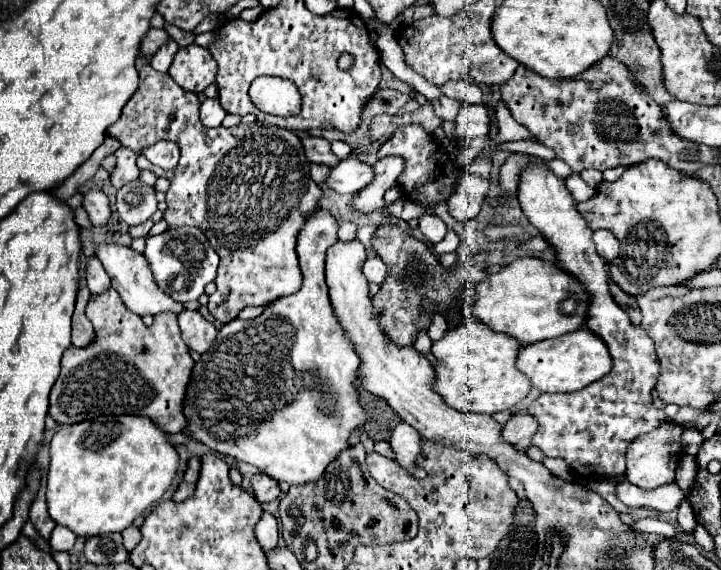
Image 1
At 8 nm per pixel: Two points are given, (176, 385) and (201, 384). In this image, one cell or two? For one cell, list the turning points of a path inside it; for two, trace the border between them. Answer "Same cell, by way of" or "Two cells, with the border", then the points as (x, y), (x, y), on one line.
Two cells, with the border (185, 432), (187, 425), (187, 419), (185, 419), (183, 411), (185, 393), (187, 392), (189, 381), (192, 379), (195, 363)

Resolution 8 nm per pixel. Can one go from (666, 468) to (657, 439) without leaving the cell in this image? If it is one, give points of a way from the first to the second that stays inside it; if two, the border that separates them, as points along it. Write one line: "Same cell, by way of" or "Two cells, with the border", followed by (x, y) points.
Same cell, by way of (654, 456)

